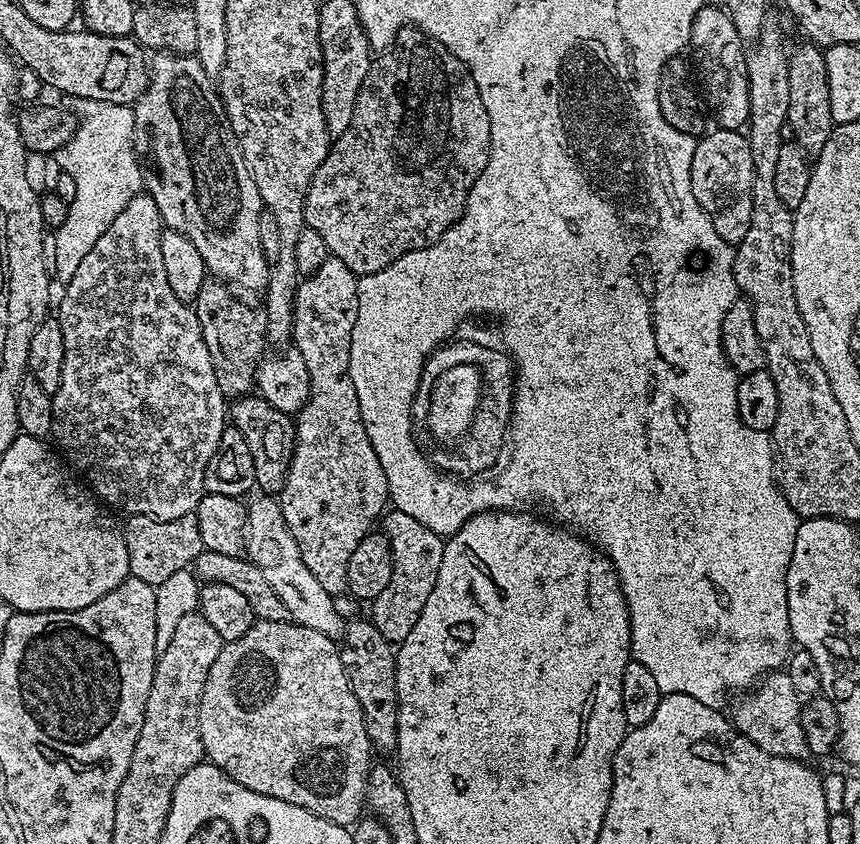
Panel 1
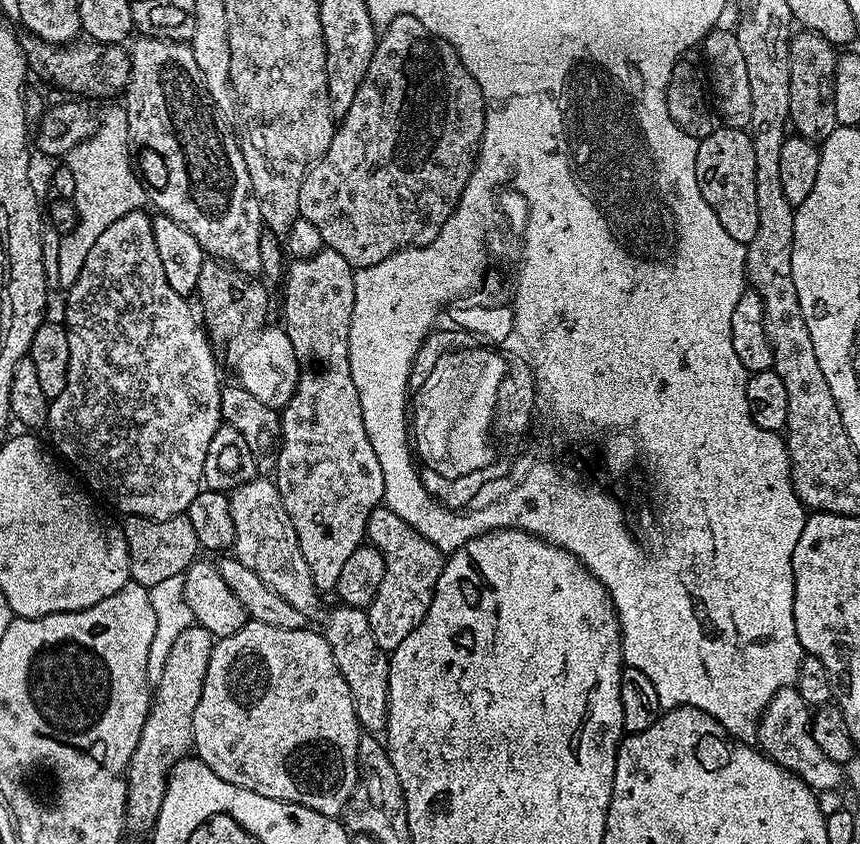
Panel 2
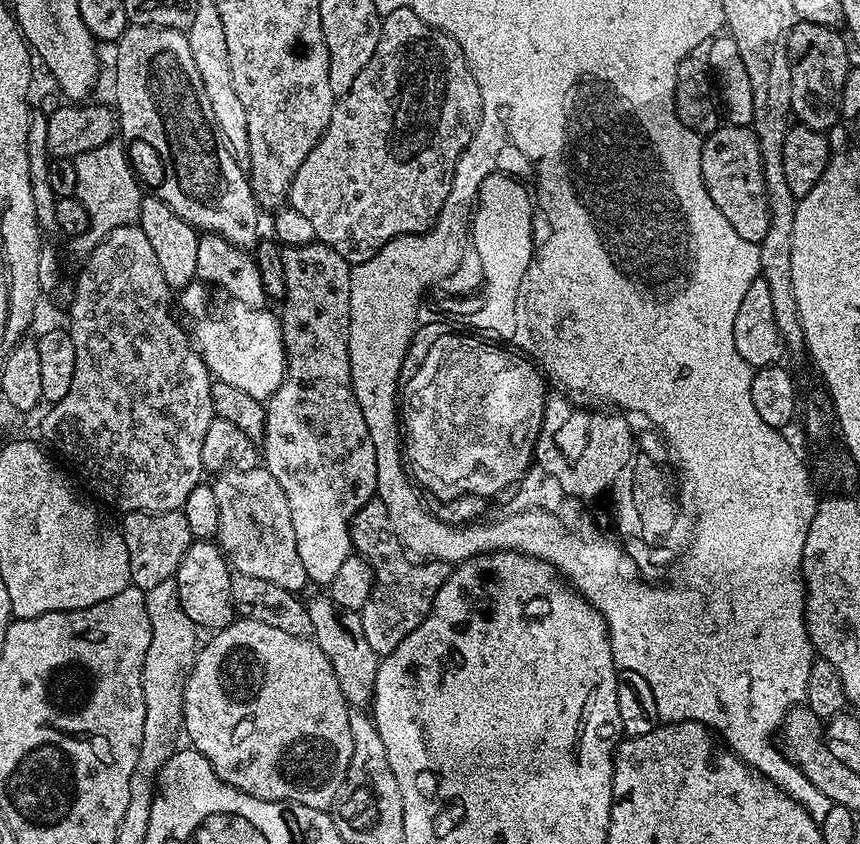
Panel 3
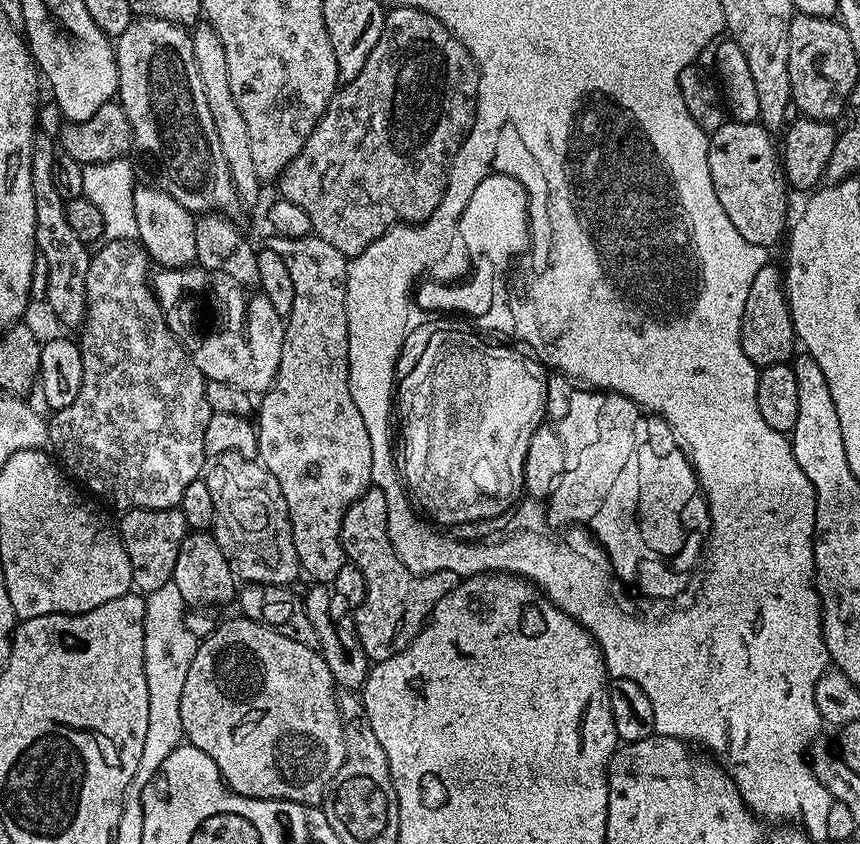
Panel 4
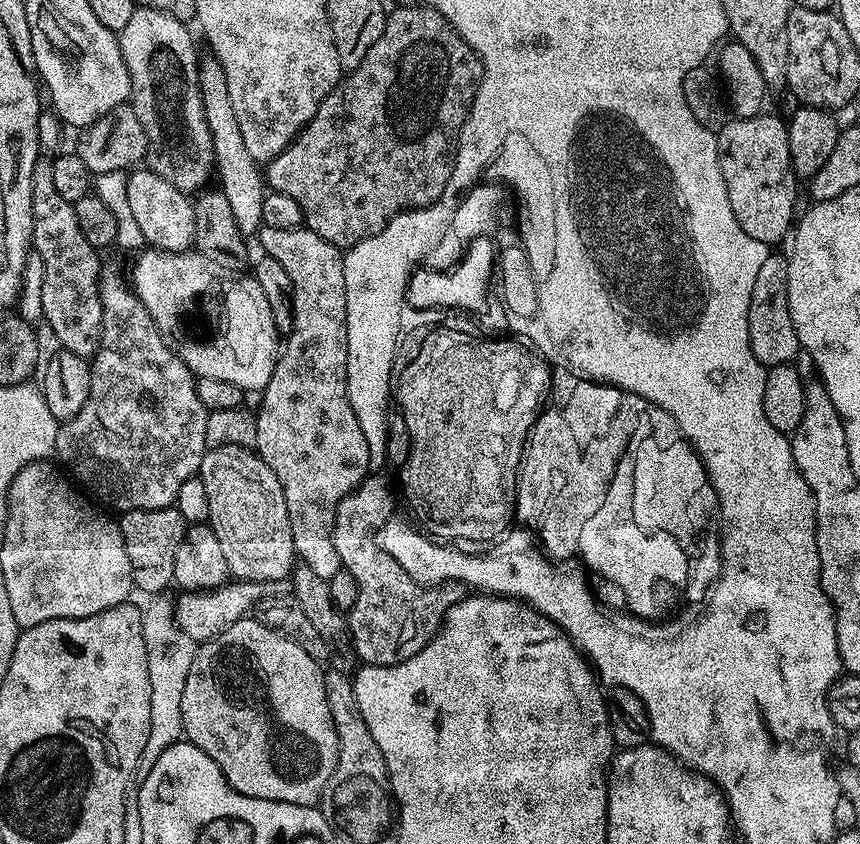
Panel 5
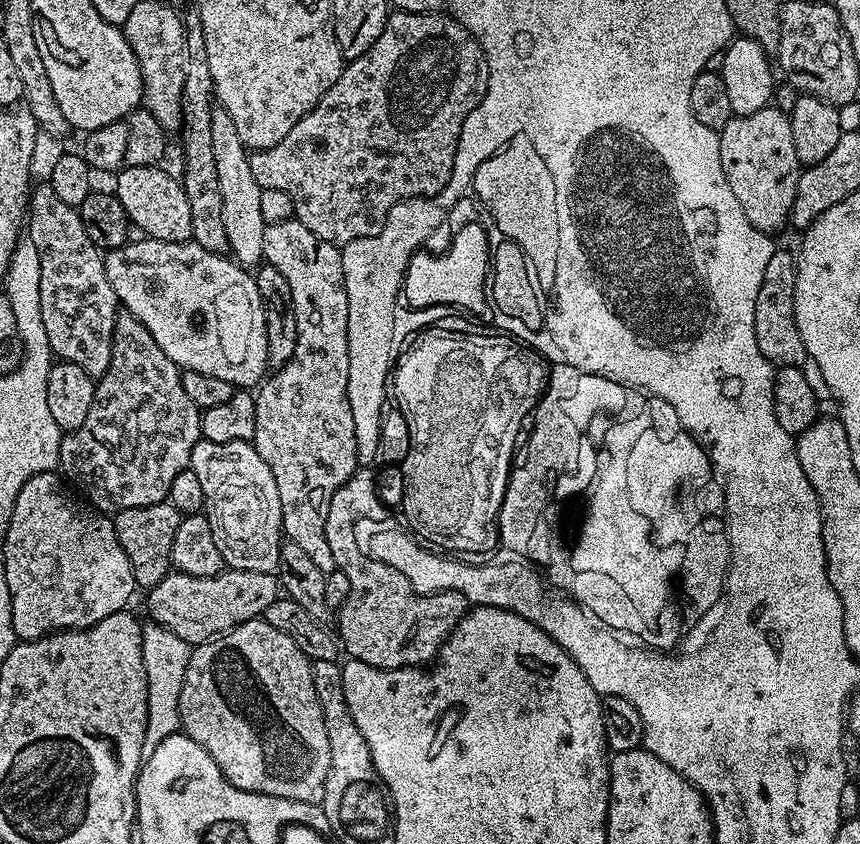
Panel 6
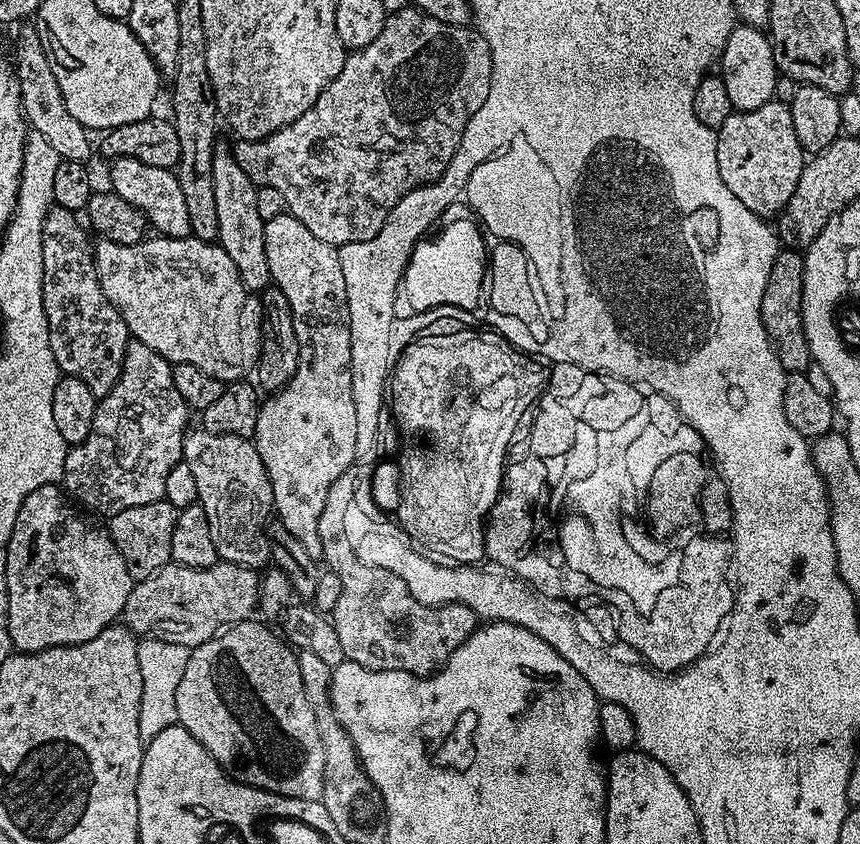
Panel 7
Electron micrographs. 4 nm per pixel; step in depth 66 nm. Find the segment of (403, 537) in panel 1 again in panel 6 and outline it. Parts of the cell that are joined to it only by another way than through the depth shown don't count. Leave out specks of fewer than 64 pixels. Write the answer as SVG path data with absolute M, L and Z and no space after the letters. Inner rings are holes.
M357 467L355 474L334 494L326 514L330 554L334 554L338 571L350 578L350 594L338 610L338 640L351 659L366 662L372 668L424 666L440 655L440 648L456 629L456 623L470 610L470 605L462 593L454 590L435 592L432 596L418 595L394 566L373 560L362 547L362 540L356 537L356 519L380 512L376 480L368 468L371 467Z

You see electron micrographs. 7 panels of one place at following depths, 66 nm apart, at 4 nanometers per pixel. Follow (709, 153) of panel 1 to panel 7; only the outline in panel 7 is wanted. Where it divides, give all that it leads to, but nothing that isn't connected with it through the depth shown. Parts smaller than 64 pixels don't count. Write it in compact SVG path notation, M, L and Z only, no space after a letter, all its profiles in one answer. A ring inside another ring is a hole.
M772 99L768 104L758 106L758 110L749 112L733 111L716 132L718 146L718 170L726 190L761 218L776 218L783 212L798 178L806 163L804 147L794 134L792 109L787 104L780 104Z

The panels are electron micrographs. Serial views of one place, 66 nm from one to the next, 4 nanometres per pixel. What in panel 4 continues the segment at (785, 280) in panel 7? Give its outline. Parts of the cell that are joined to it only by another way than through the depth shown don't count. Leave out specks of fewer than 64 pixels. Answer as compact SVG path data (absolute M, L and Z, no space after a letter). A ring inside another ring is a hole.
M766 263L762 266L762 270L758 270L758 274L754 274L750 295L746 297L746 310L742 310L742 330L740 331L742 350L746 350L746 358L750 358L750 362L759 369L771 364L789 363L797 351L795 348L798 348L796 331L792 325L792 315L788 309L788 298L784 290L784 273L779 267L776 269L774 264Z

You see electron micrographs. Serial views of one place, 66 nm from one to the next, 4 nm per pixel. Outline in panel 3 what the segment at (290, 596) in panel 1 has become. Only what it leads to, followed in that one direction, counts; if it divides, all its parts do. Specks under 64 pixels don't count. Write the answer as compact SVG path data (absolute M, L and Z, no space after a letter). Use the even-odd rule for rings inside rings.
M263 466L241 472L222 472L215 477L212 489L214 498L218 498L218 543L229 565L236 572L250 574L254 578L266 578L266 582L274 582L274 586L282 586L282 590L303 593L303 588L309 587L310 581L306 566L302 566L302 558L298 558L298 542L294 538L294 522L290 522L286 494L282 494L282 486L278 486L274 474L270 474Z

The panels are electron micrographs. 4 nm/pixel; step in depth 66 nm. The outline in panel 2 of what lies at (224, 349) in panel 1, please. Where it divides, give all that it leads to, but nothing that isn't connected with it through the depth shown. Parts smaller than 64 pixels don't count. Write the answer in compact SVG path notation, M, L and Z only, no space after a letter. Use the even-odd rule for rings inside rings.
M205 259L202 271L198 273L195 295L200 296L200 304L204 307L202 320L207 331L219 341L218 339L224 340L227 336L234 335L239 328L259 329L265 323L264 315L268 312L268 292L263 286L265 287L259 279L236 271L223 260Z

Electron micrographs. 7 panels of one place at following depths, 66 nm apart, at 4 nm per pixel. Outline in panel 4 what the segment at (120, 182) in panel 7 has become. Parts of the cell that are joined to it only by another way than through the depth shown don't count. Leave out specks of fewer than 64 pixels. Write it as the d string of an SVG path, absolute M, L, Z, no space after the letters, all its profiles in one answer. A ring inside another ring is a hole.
M137 186L134 190L134 213L138 222L136 240L148 253L153 265L160 268L187 268L195 261L196 216L188 212L182 202L170 198L170 194L159 186Z

